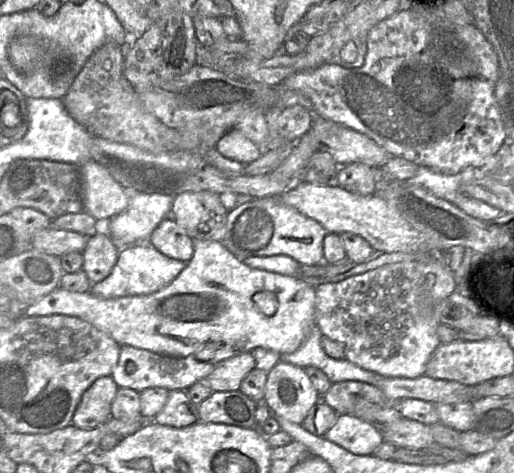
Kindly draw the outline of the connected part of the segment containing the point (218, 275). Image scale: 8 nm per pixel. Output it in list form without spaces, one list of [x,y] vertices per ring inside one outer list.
[[[194,240],[194,253],[184,270],[164,288],[140,296],[105,299],[90,291],[71,292],[58,287],[28,306],[26,316],[70,315],[79,317],[108,334],[120,346],[130,345],[161,355],[193,357],[217,364],[263,347],[280,354],[292,353],[304,342],[315,324],[315,287],[300,277],[253,269],[230,253],[222,242]]]

